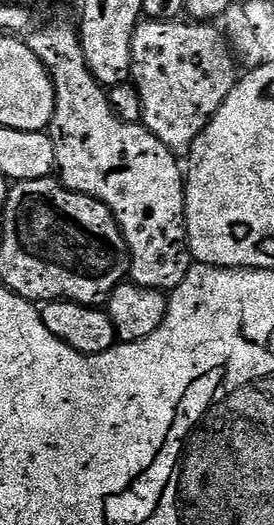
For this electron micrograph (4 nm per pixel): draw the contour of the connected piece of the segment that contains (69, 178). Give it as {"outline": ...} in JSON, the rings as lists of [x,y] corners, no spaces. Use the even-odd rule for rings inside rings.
{"outline":[[[57,22],[54,26],[45,26],[34,29],[28,35],[27,41],[29,47],[35,52],[35,56],[45,65],[45,70],[49,73],[49,79],[53,81],[53,91],[55,92],[55,112],[53,119],[50,120],[47,127],[47,133],[51,144],[55,148],[55,160],[57,161],[56,173],[59,175],[61,185],[69,190],[73,190],[77,194],[86,194],[95,200],[99,200],[108,210],[113,213],[117,221],[117,227],[121,229],[121,234],[125,238],[125,242],[129,246],[129,267],[128,277],[136,286],[144,289],[155,289],[162,292],[171,292],[181,283],[187,276],[191,265],[191,255],[189,253],[189,237],[185,231],[185,179],[183,177],[183,166],[177,163],[178,155],[166,148],[164,144],[153,135],[144,124],[136,122],[125,122],[113,110],[110,102],[110,95],[107,93],[106,87],[100,86],[95,80],[95,76],[91,76],[91,72],[87,68],[87,60],[83,56],[83,48],[81,47],[81,36],[76,25],[73,26],[69,22]]]}

